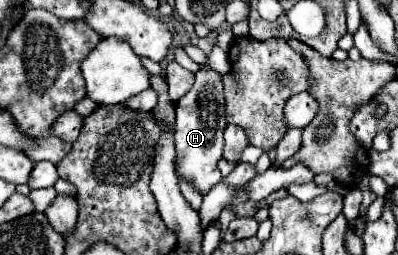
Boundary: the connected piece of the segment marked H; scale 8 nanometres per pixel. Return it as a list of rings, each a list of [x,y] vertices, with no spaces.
[[[207,64],[197,70],[193,88],[175,102],[175,150],[177,150],[177,172],[193,182],[201,194],[209,192],[211,186],[223,180],[217,162],[223,152],[223,130],[227,126],[227,112],[225,112],[225,96],[223,96],[223,82],[221,74],[209,68]]]

